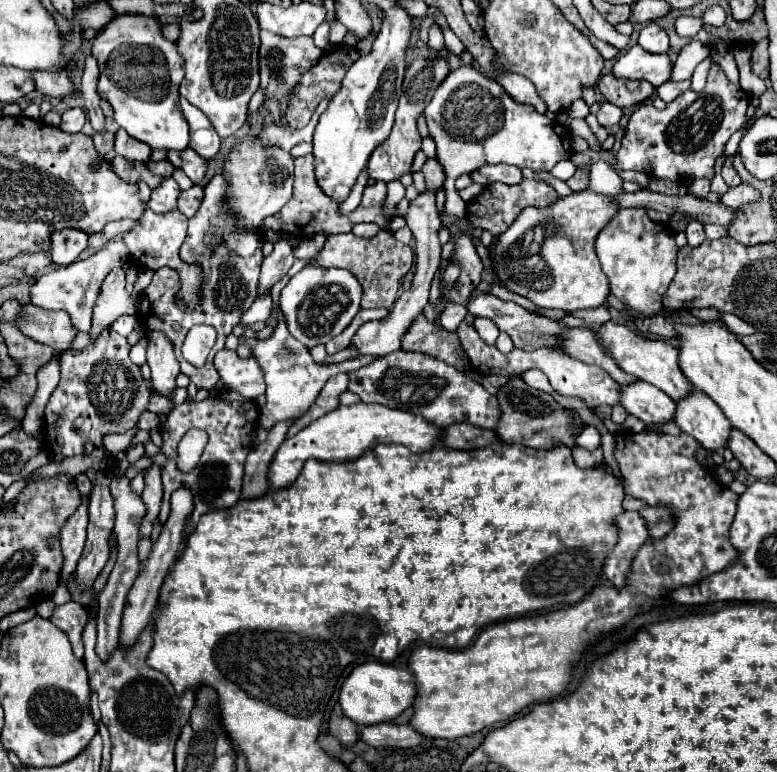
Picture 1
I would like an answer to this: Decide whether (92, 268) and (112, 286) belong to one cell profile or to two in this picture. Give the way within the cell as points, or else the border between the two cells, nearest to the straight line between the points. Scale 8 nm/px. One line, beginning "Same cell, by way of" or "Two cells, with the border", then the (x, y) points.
Two cells, with the border (89, 332), (92, 325), (93, 307), (98, 299), (103, 281), (109, 274), (109, 271), (116, 268)

